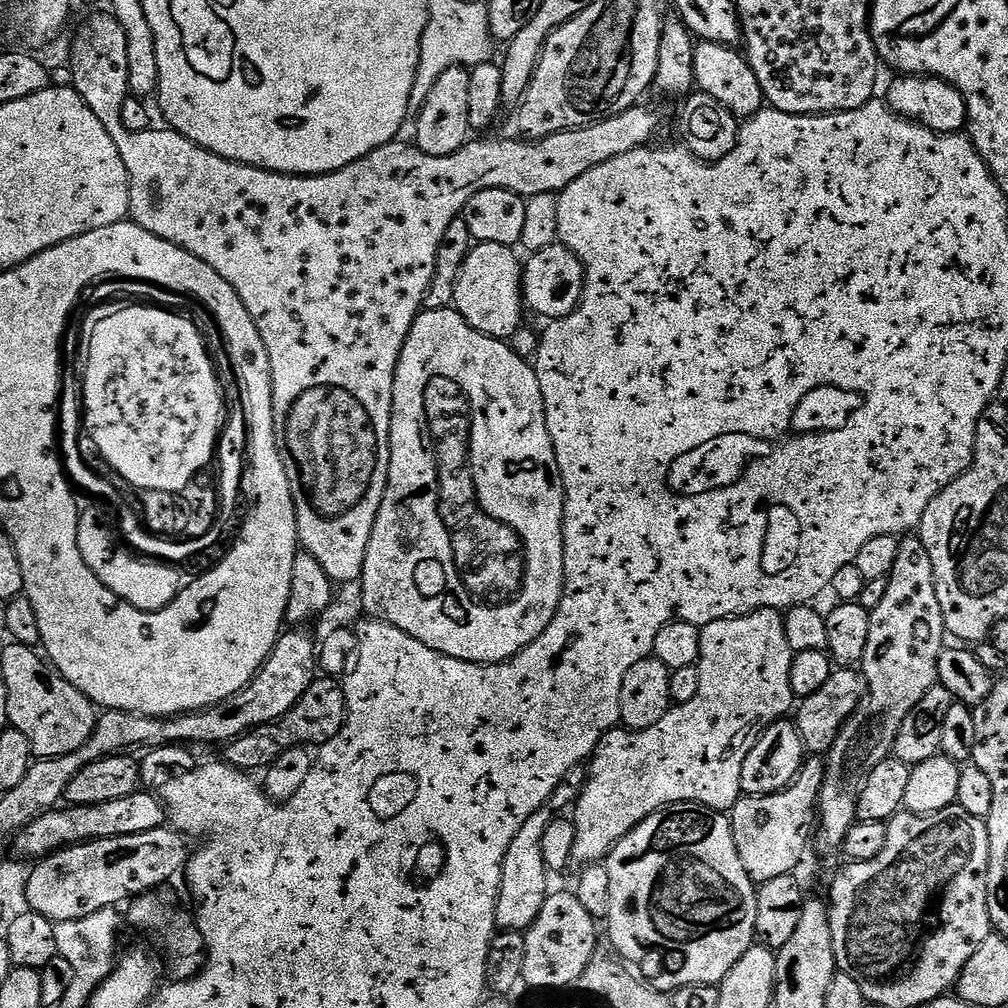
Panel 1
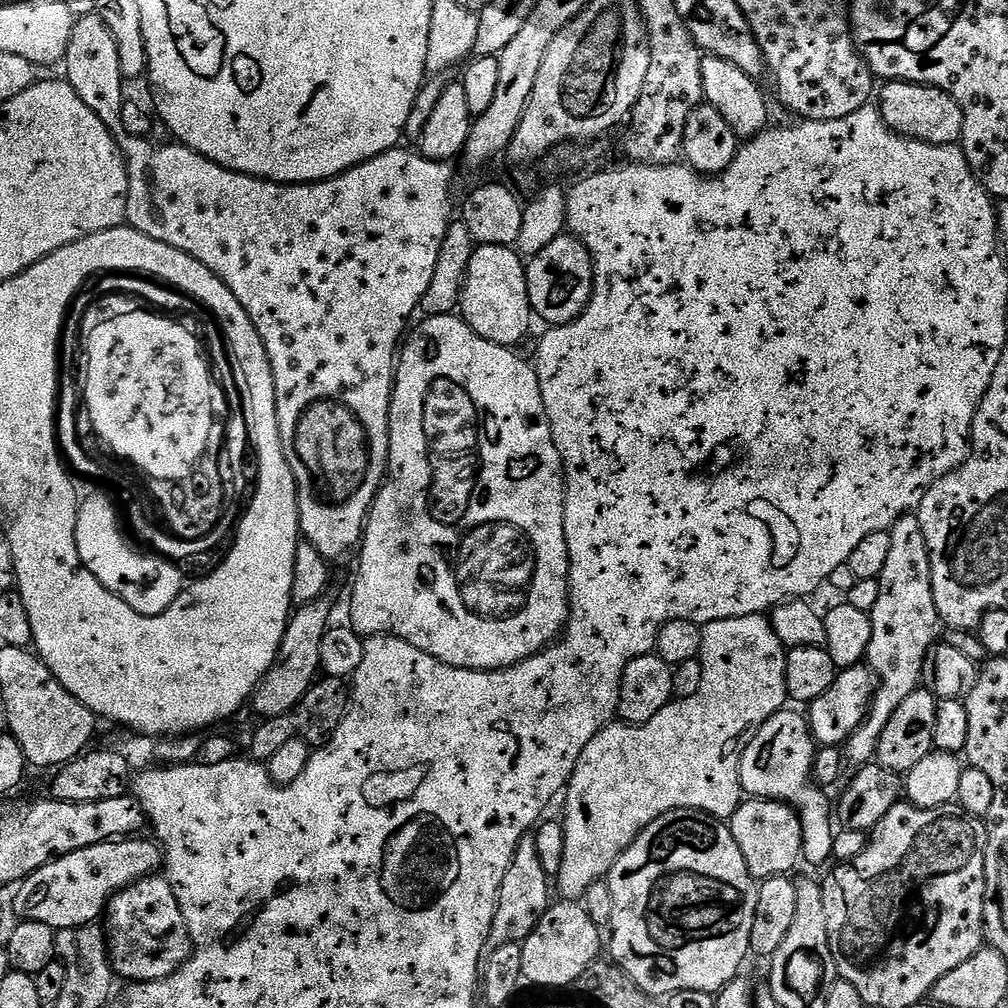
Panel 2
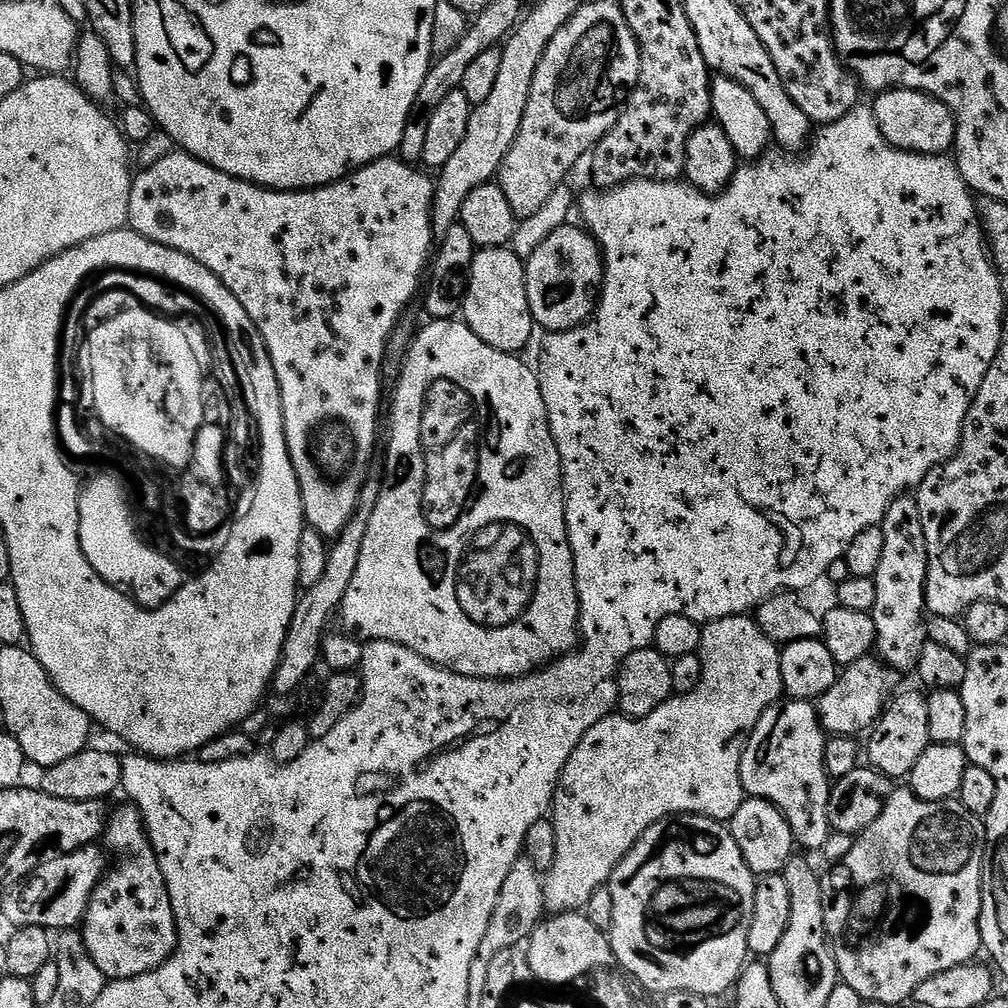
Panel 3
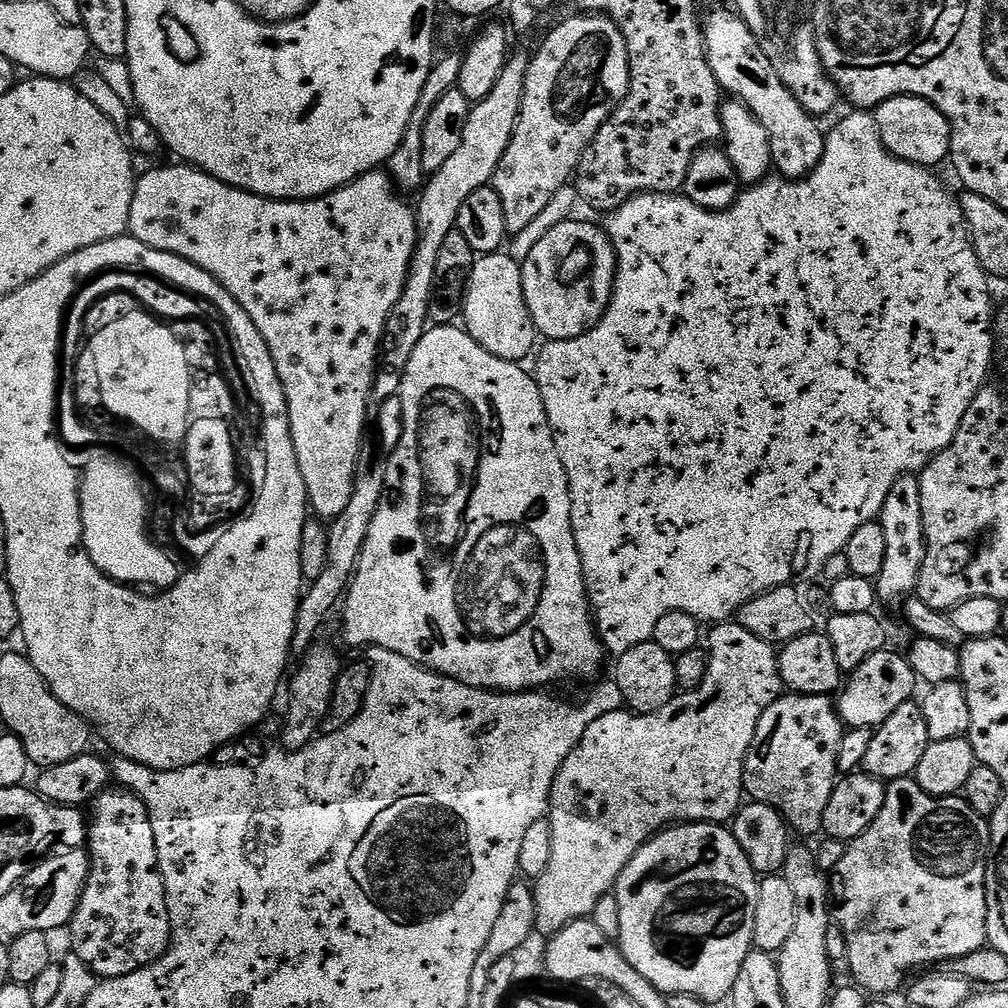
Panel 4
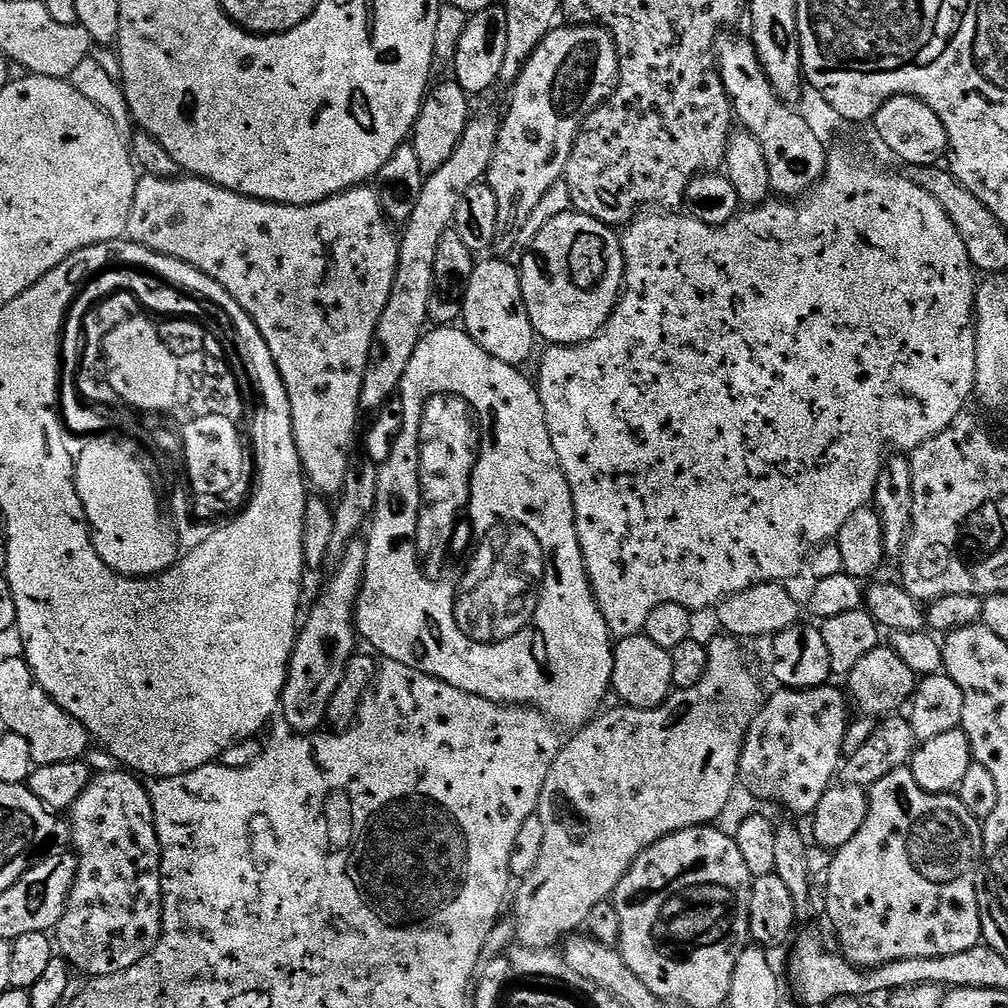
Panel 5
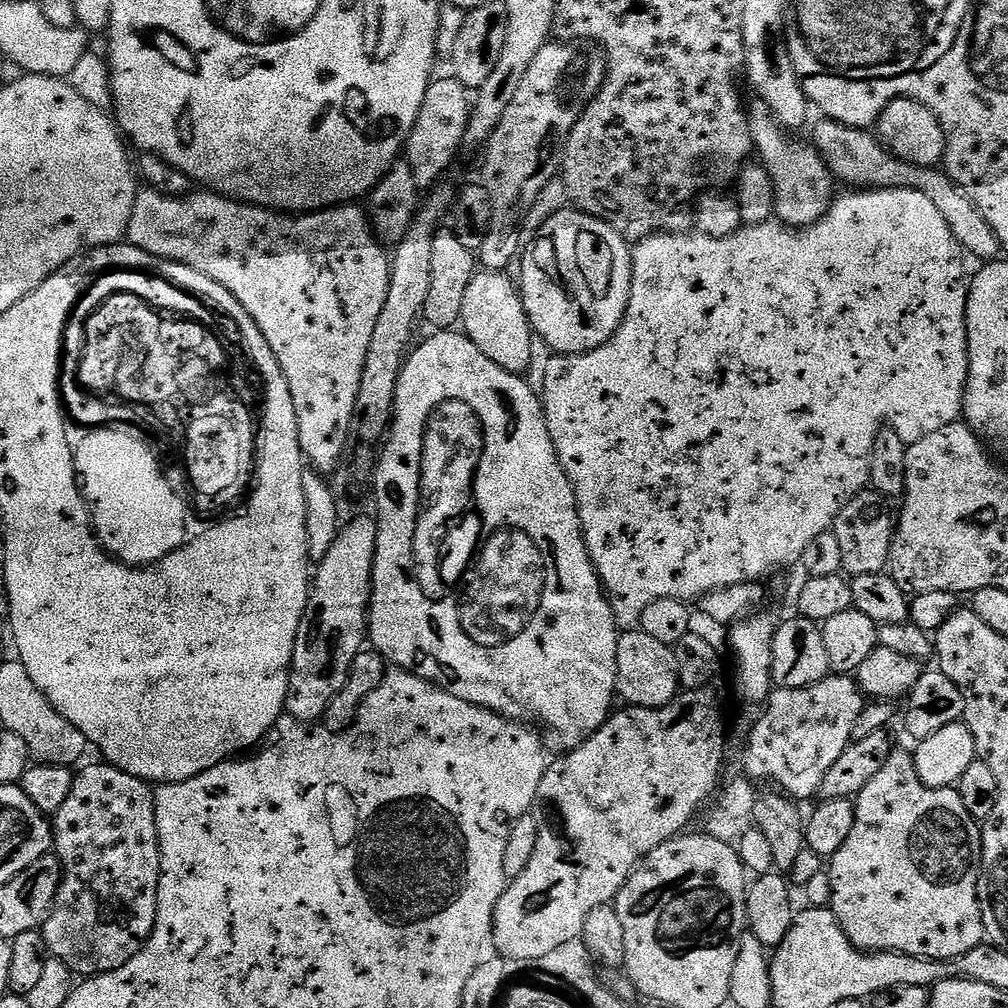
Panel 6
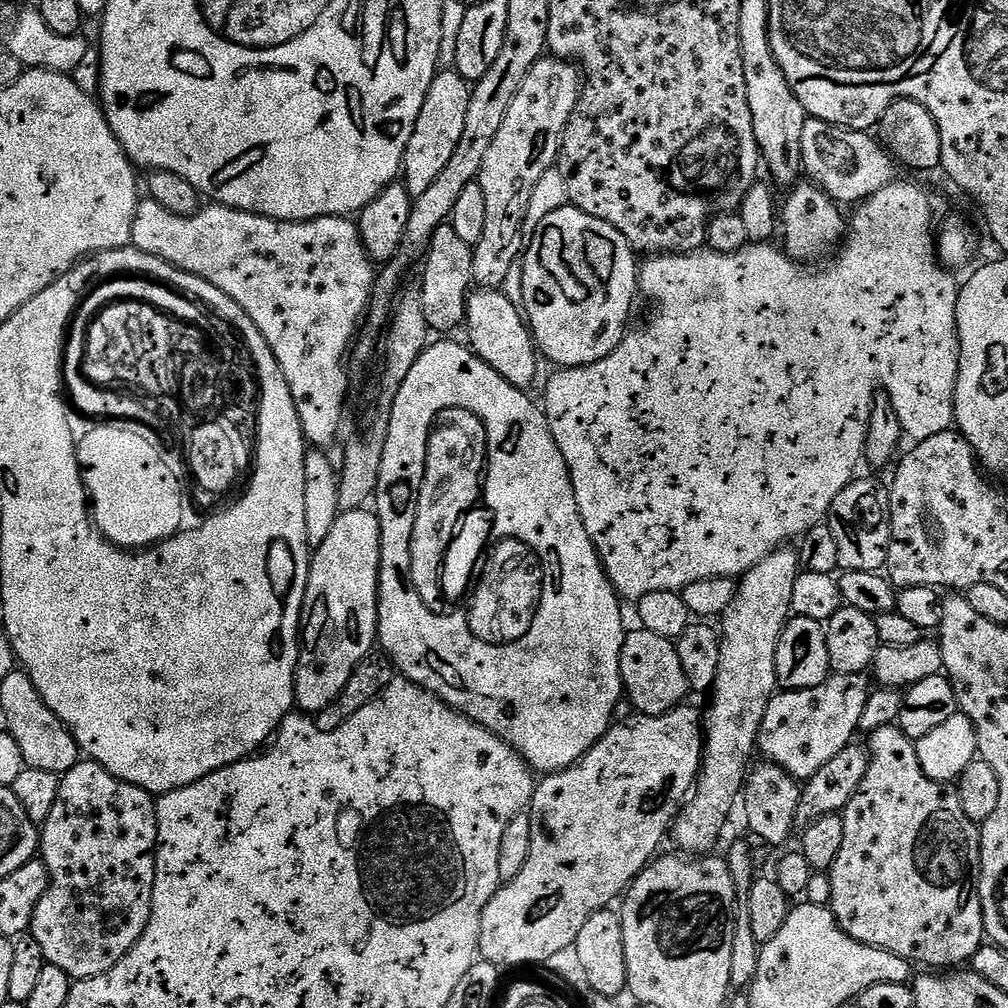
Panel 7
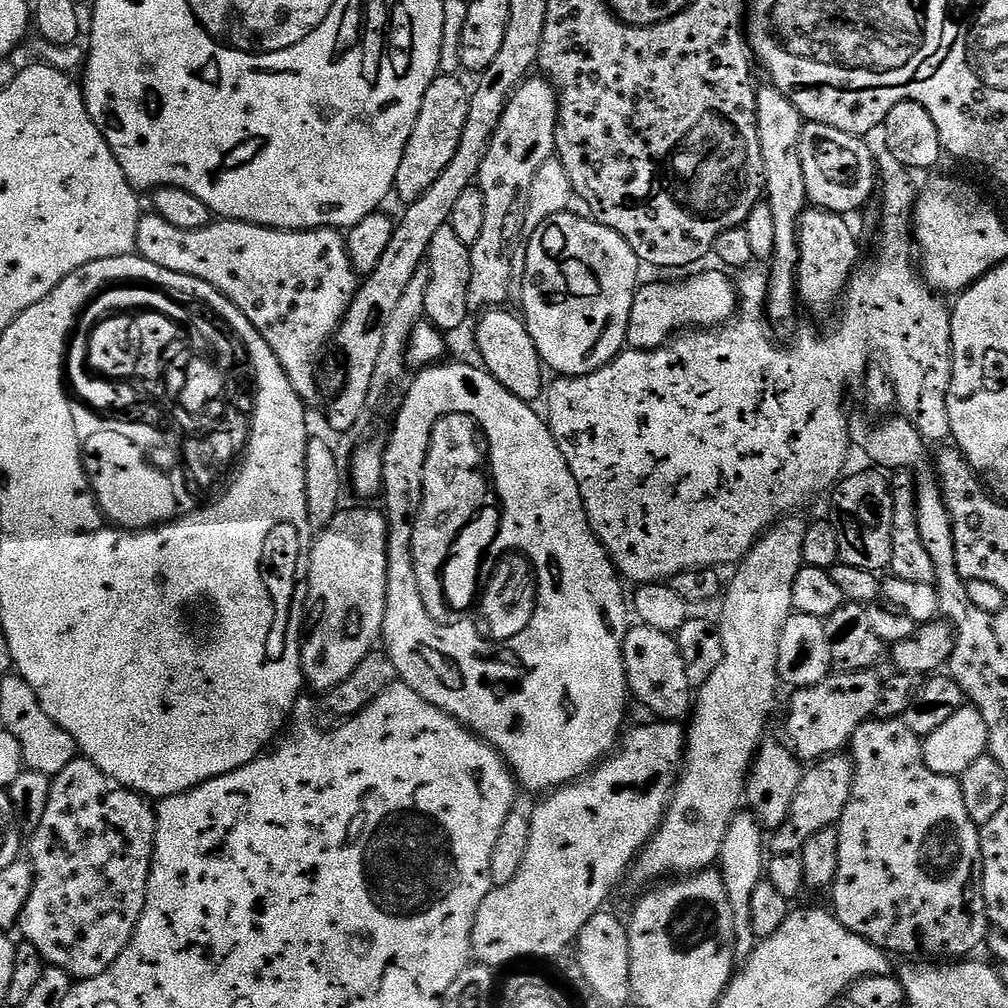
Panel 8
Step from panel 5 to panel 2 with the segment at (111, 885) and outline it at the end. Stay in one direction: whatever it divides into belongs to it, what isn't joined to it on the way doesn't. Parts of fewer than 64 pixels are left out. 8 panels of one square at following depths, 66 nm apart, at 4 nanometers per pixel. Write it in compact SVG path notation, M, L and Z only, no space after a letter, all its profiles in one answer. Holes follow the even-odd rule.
M153 874L137 884L117 892L108 901L106 909L106 939L112 971L127 982L145 984L151 980L164 980L188 961L192 954L186 918L174 898L174 890L167 878Z

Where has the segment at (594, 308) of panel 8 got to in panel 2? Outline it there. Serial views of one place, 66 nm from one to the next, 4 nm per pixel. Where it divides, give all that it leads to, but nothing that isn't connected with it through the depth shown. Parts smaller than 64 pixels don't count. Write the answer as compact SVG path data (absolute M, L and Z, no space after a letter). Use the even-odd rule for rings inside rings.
M571 234L554 238L546 250L527 261L528 293L532 311L549 325L568 324L588 305L592 296L592 259L582 241Z

